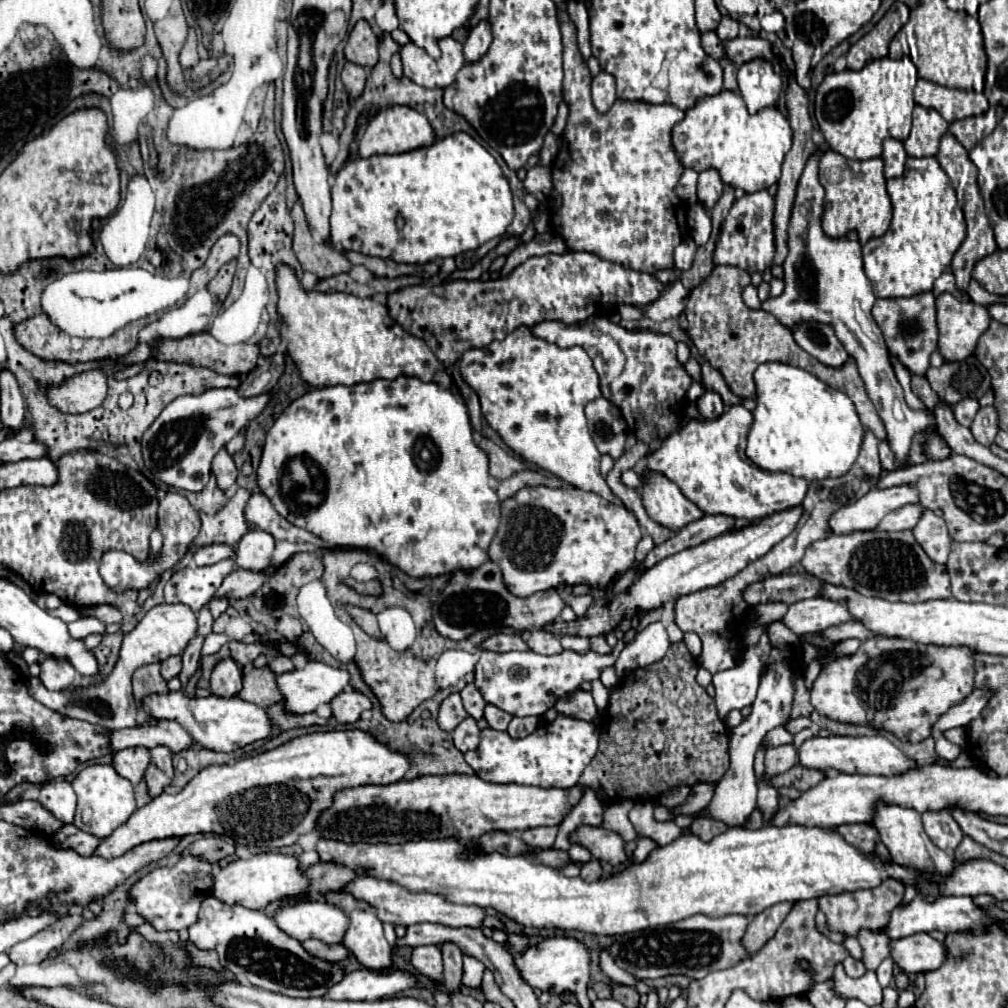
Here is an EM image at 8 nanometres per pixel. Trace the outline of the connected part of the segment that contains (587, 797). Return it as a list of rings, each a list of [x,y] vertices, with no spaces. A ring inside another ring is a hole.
[[[589,789],[559,825],[559,835],[553,847],[569,849],[573,845],[571,837],[581,825],[601,825],[601,819],[603,819],[603,807],[597,803],[597,797]]]

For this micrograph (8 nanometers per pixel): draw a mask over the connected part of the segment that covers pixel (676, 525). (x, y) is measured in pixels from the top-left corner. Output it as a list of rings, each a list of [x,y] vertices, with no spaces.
[[[647,469],[641,475],[643,505],[653,521],[671,531],[679,531],[683,529],[683,525],[689,525],[691,521],[703,517],[703,511],[695,503],[691,503],[673,481]]]

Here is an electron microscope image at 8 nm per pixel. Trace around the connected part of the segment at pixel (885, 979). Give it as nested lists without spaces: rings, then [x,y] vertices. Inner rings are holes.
[[[891,959],[881,961],[881,965],[875,969],[875,973],[877,973],[879,985],[891,985],[891,981],[893,981],[893,961]]]

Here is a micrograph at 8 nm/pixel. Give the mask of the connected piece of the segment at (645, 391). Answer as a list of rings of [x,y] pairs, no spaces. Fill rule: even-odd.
[[[591,315],[583,323],[565,325],[563,321],[543,321],[531,327],[535,337],[557,343],[559,347],[579,345],[591,357],[599,375],[601,395],[617,405],[631,429],[631,433],[643,441],[665,439],[679,429],[681,411],[685,407],[685,393],[693,379],[675,357],[675,341],[663,333],[625,329],[611,323],[607,317]]]

